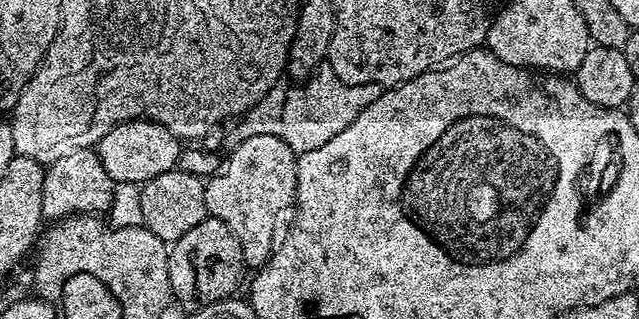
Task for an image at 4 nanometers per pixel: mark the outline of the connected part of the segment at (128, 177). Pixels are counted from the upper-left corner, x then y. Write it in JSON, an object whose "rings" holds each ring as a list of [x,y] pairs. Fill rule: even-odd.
{"rings":[[[139,119],[125,121],[112,127],[108,135],[99,139],[96,152],[100,163],[104,163],[104,171],[108,171],[108,175],[115,183],[122,183],[122,181],[145,183],[148,179],[156,175],[164,175],[169,169],[177,166],[180,141],[159,121]]]}

